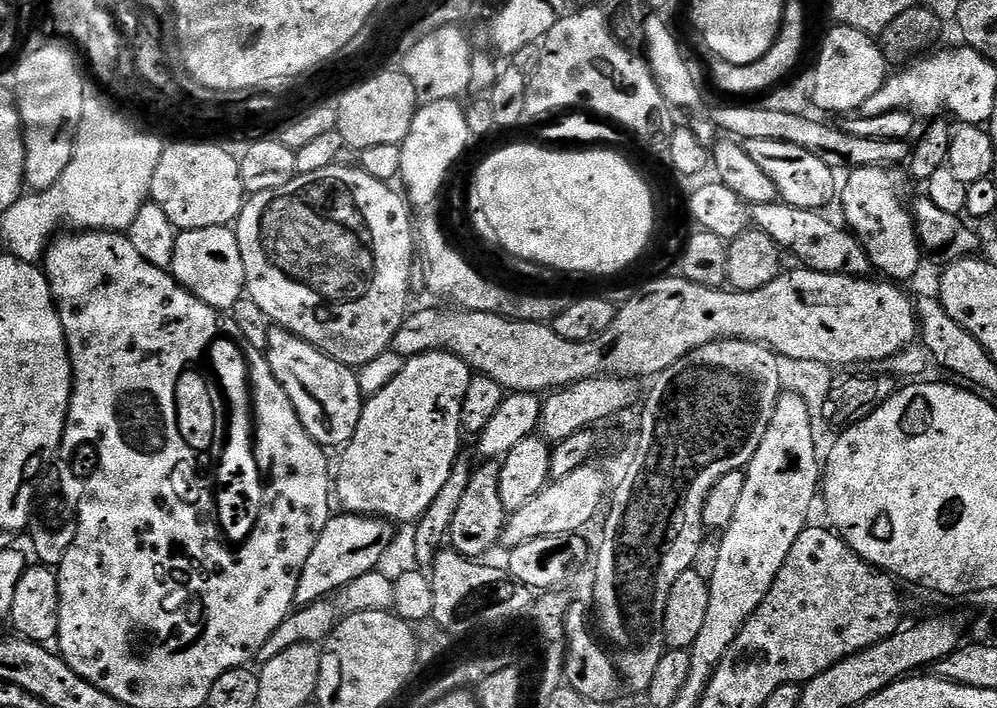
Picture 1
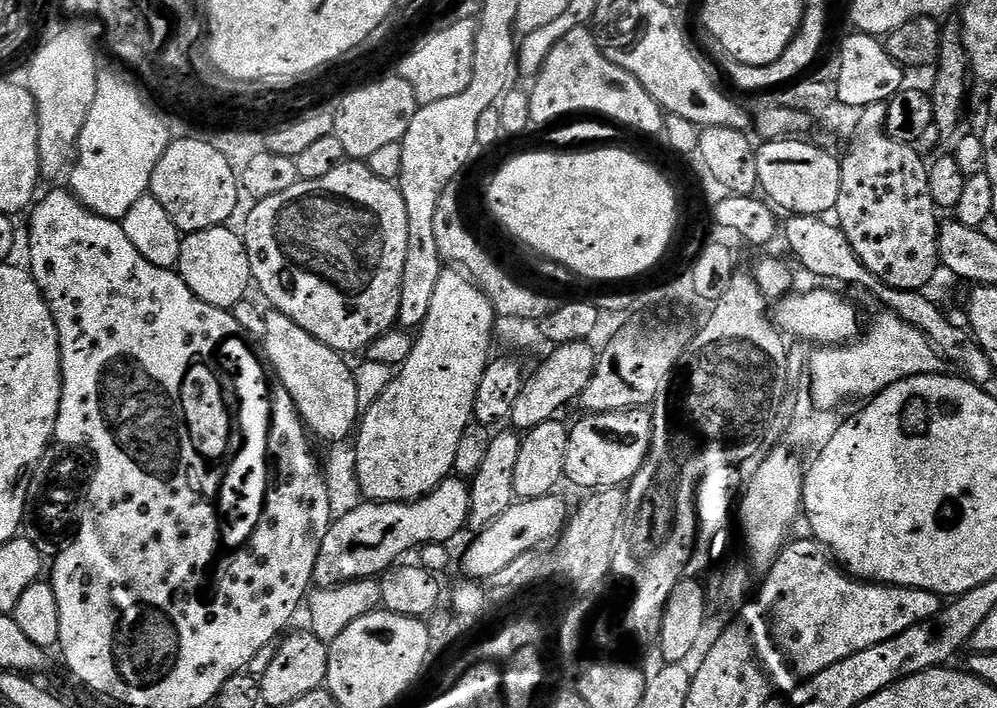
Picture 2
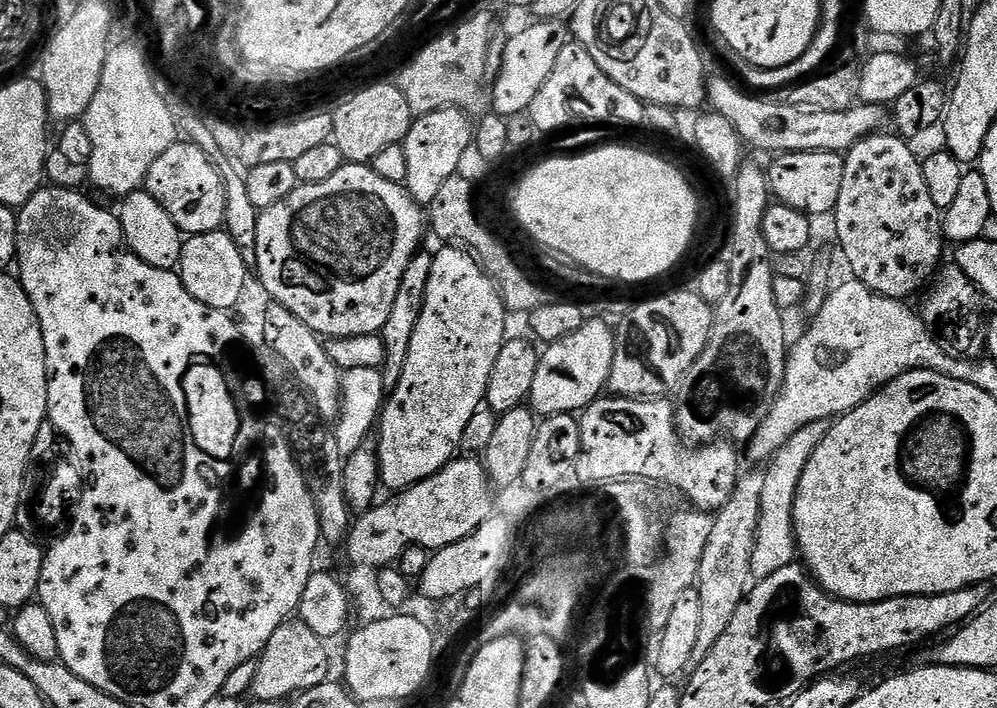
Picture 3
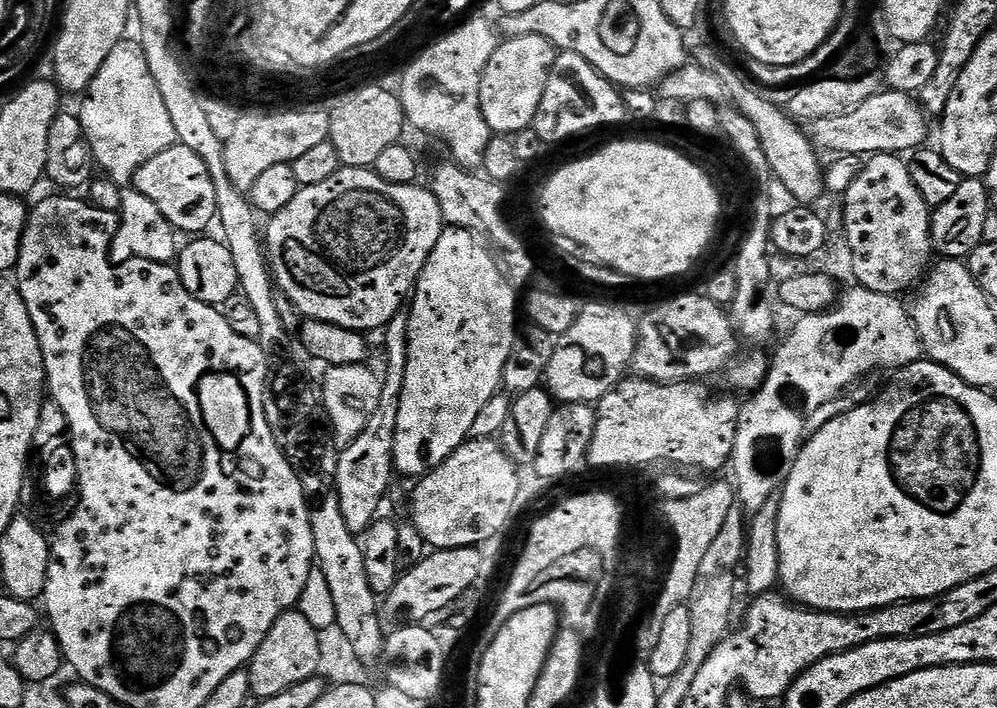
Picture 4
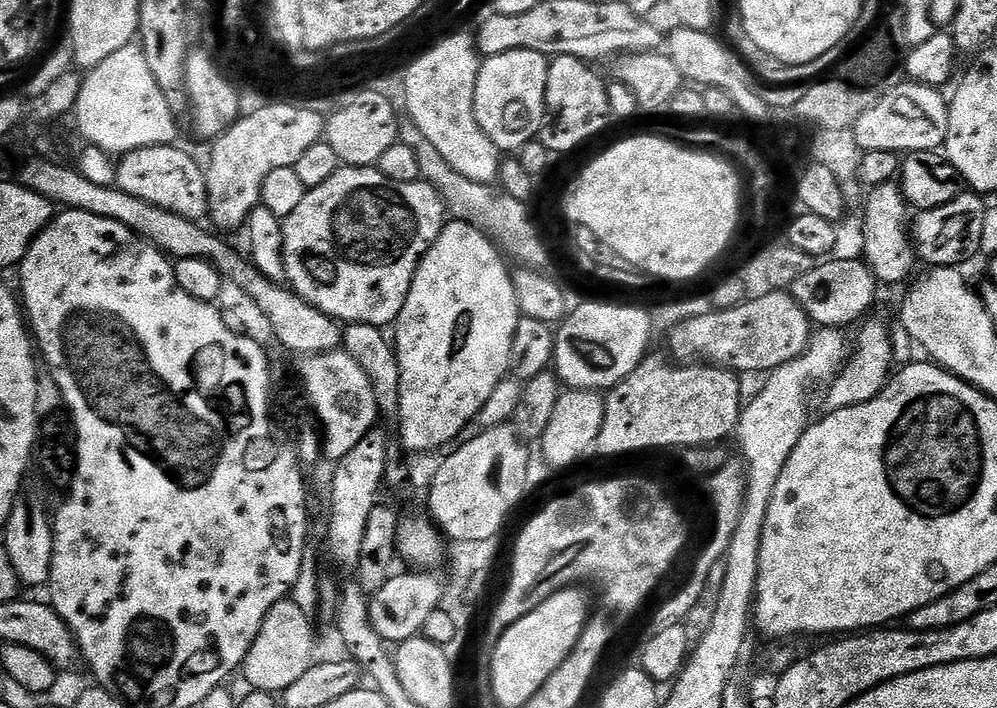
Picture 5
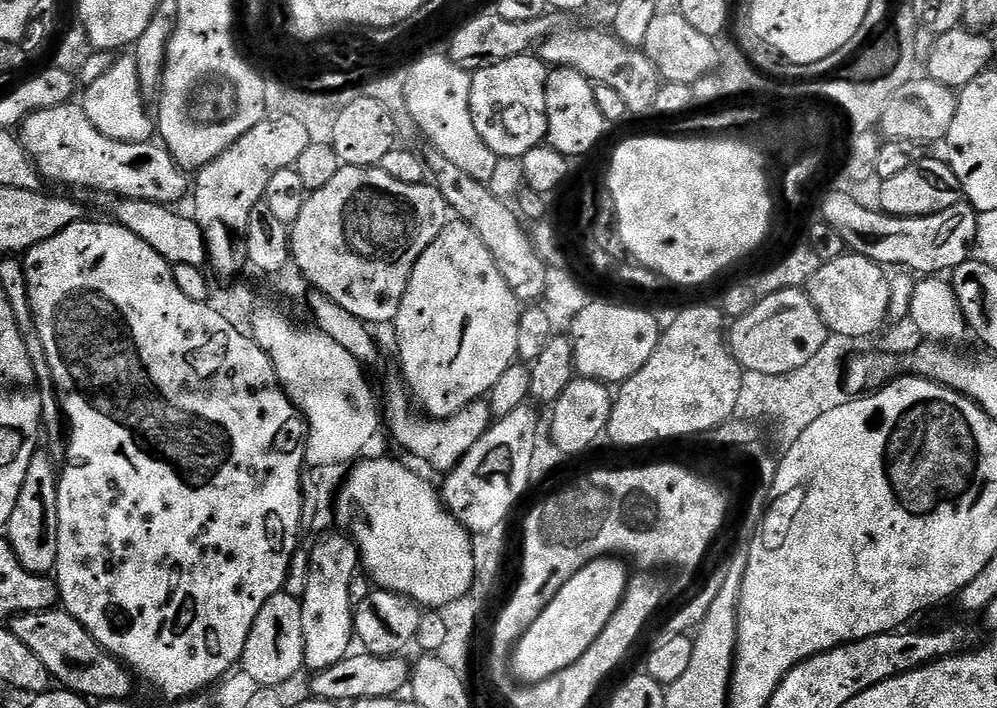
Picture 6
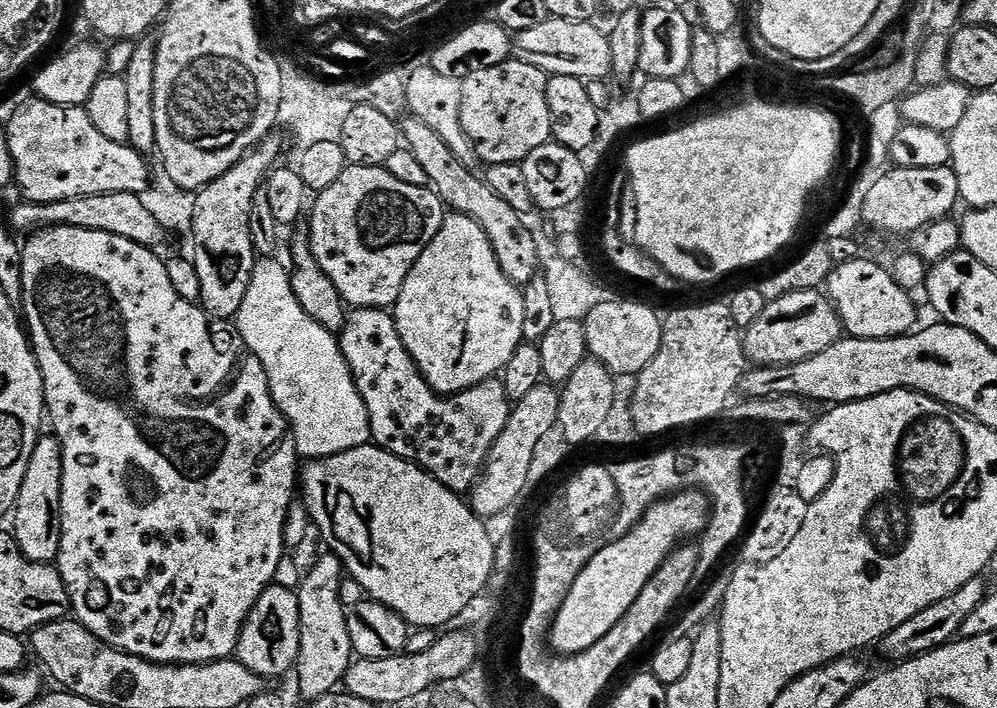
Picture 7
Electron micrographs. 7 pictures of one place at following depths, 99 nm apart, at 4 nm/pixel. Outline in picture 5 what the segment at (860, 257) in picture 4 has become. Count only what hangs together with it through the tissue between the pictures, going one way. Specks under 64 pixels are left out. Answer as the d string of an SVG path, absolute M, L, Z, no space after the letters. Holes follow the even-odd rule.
M891 183L871 189L865 199L862 217L865 238L863 257L877 281L884 285L906 279L916 263L916 255L908 229L910 210L899 187Z

